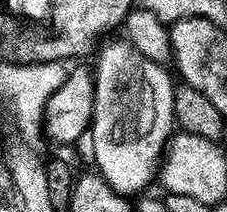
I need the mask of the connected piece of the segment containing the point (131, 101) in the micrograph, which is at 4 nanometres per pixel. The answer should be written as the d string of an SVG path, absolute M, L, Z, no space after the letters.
M127 40L100 45L97 50L99 59L93 65L95 76L95 107L91 117L91 150L95 153L94 169L103 179L124 196L138 195L157 178L157 171L165 153L165 147L176 129L173 100L175 86L167 75L167 66L153 59L147 59Z

